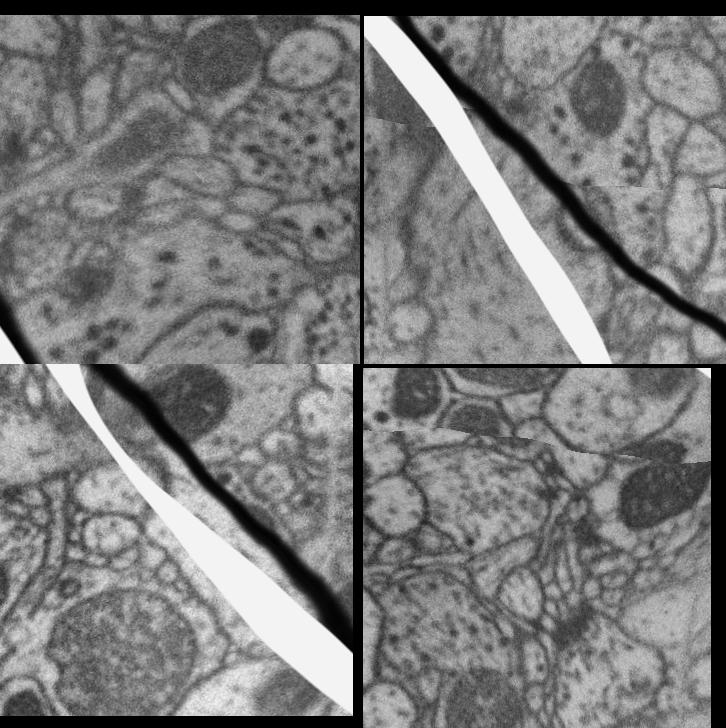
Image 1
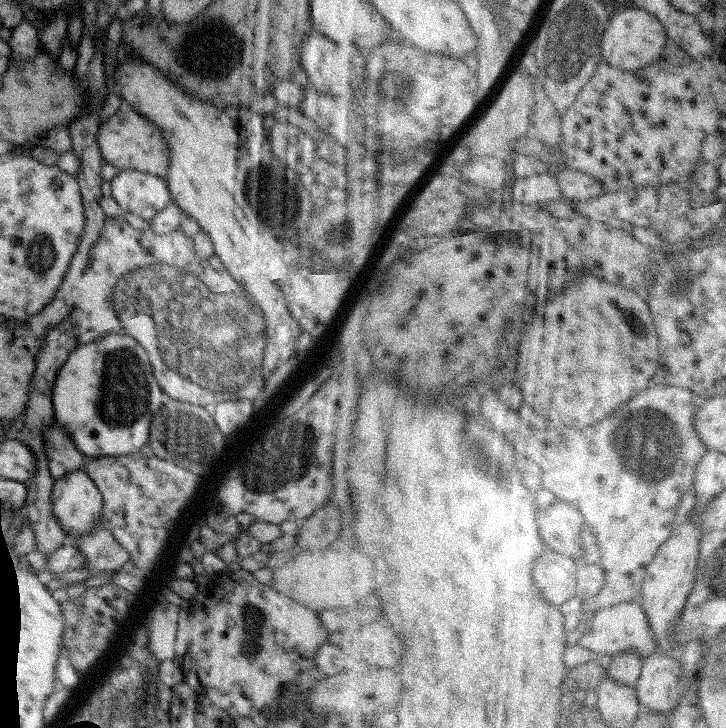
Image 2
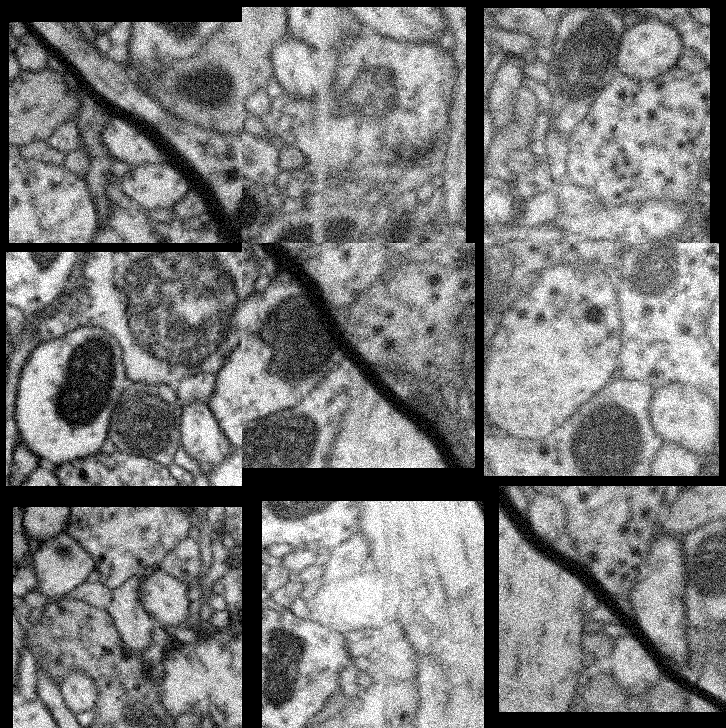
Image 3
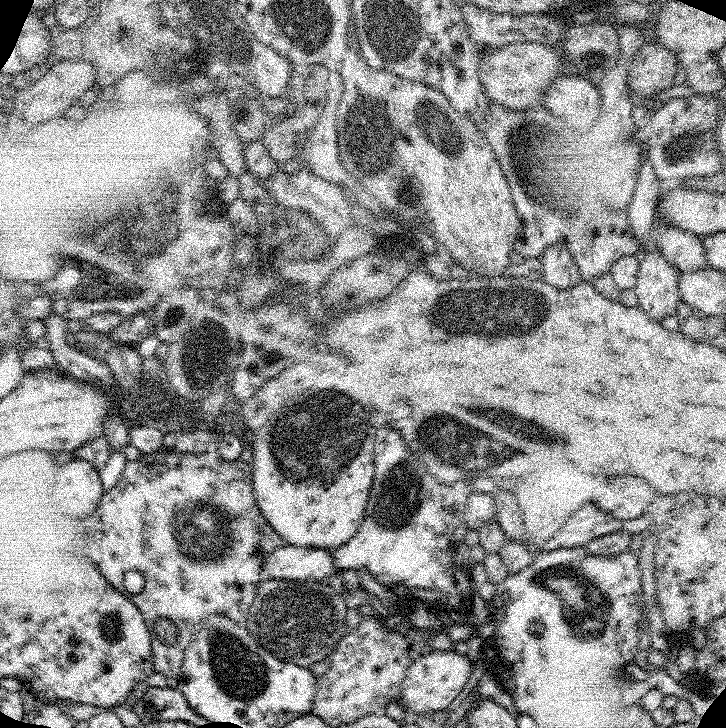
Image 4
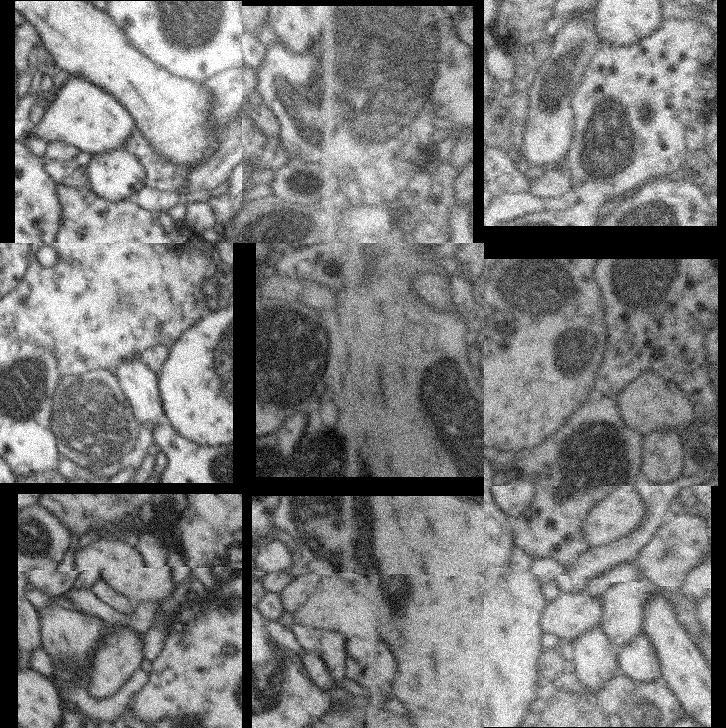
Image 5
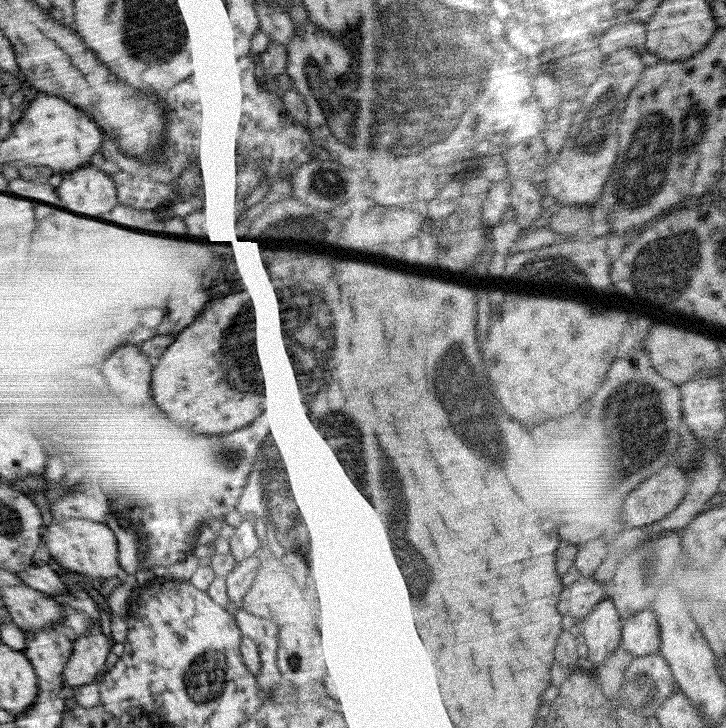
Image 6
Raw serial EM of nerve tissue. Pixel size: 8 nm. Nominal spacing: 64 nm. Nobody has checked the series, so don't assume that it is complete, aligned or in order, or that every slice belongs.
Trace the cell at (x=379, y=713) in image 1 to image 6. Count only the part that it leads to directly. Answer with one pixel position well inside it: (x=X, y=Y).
(x=8, y=679)

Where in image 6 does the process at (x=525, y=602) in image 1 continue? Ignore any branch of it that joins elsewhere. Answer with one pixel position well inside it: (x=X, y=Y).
(x=90, y=549)

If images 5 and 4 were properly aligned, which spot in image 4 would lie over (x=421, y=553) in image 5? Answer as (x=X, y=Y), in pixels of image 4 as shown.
(x=552, y=384)

